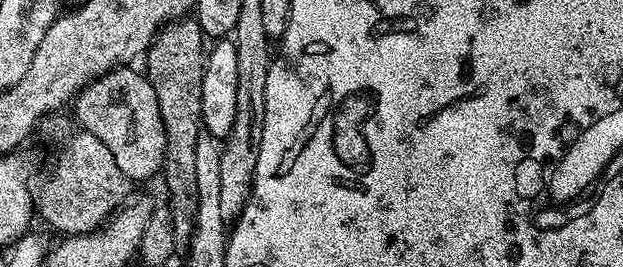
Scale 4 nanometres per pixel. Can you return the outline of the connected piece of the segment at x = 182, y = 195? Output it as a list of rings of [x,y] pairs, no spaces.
[[[194,16],[170,21],[160,29],[147,48],[145,76],[157,93],[157,107],[161,107],[161,123],[165,123],[166,153],[161,179],[167,188],[168,205],[173,219],[173,239],[176,248],[191,244],[197,213],[197,141],[203,129],[201,115],[201,79],[205,60],[205,34]]]

